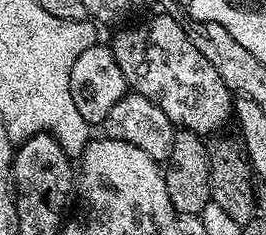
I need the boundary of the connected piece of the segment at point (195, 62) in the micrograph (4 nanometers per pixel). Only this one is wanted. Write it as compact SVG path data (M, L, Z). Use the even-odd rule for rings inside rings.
M153 17L150 21L129 25L114 35L111 48L115 55L115 63L119 63L119 71L123 71L125 76L126 86L132 92L154 101L168 117L179 122L180 128L190 129L192 133L213 135L224 130L221 128L228 121L230 124L235 113L235 93L203 57L203 52L195 47L190 30L185 30L175 18Z

